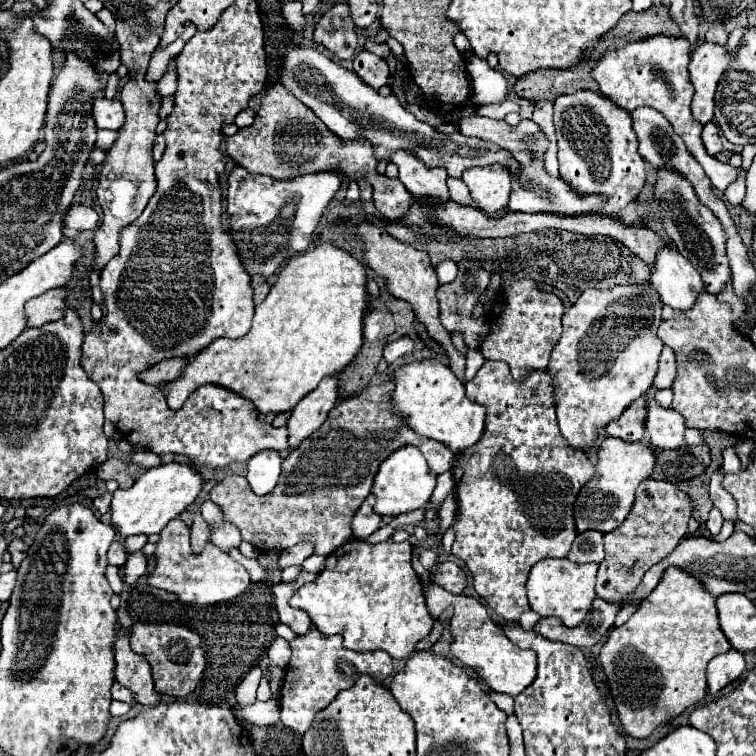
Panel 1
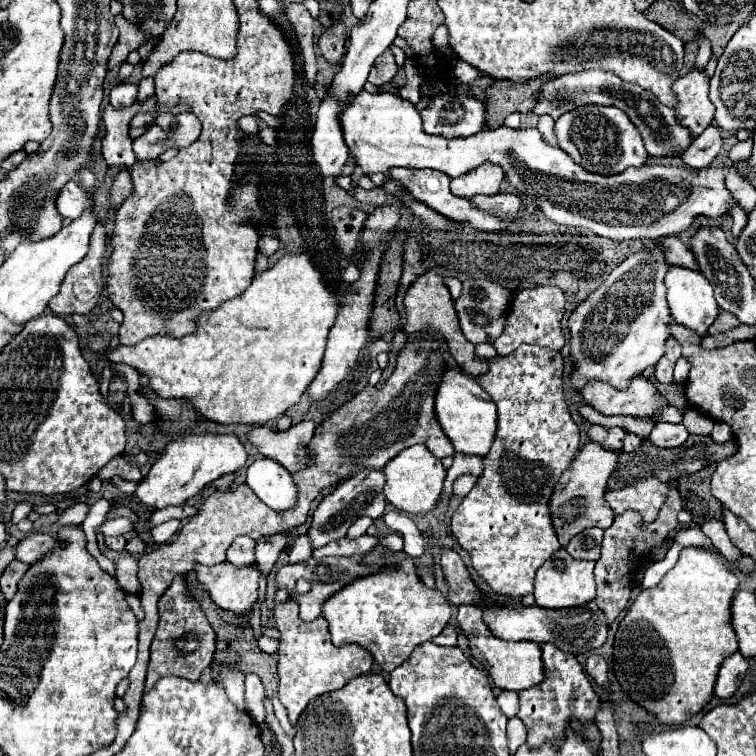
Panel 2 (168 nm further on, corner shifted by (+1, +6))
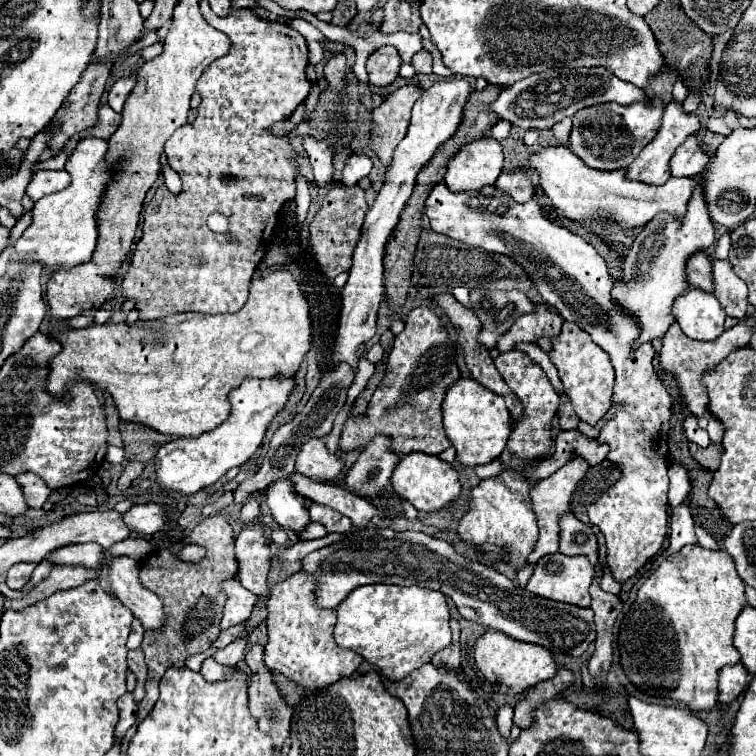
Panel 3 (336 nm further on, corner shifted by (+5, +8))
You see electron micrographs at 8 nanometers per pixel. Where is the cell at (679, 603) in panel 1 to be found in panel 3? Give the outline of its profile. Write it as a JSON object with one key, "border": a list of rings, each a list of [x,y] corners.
{"border":[[[686,545],[682,547],[678,553],[672,553],[666,561],[660,563],[660,567],[644,581],[644,585],[638,589],[638,597],[632,603],[630,611],[624,615],[622,619],[622,627],[620,627],[620,635],[618,635],[618,647],[620,647],[620,661],[622,667],[628,675],[628,679],[638,687],[638,691],[642,691],[648,697],[662,697],[662,699],[674,699],[684,703],[688,709],[692,711],[704,711],[704,709],[712,709],[718,703],[718,673],[722,667],[726,665],[734,665],[740,661],[740,653],[736,651],[736,647],[732,645],[732,635],[734,635],[734,621],[740,615],[740,611],[746,607],[746,595],[744,595],[744,583],[740,581],[736,569],[734,569],[734,561],[732,557],[720,549],[720,551],[712,551],[712,549],[704,549],[700,545]]]}

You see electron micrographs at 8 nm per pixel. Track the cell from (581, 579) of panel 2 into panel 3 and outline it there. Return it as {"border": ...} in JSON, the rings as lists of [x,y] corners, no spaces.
{"border":[[[554,553],[554,555],[546,555],[542,557],[536,567],[532,577],[526,583],[526,589],[532,591],[534,595],[540,595],[544,599],[552,599],[552,601],[562,601],[562,603],[572,603],[578,607],[590,607],[590,585],[592,585],[592,577],[594,577],[594,567],[590,565],[590,561],[582,555],[578,557],[566,557],[562,553]]]}

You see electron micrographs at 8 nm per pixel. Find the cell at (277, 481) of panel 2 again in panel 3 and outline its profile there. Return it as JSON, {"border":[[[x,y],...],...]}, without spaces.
{"border":[[[280,479],[266,489],[266,503],[282,529],[290,529],[300,537],[302,531],[308,527],[310,517],[304,499],[294,493],[288,479]]]}

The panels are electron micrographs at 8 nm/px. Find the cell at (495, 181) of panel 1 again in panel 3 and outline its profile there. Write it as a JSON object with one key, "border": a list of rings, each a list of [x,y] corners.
{"border":[[[480,137],[480,141],[472,141],[452,157],[448,163],[448,171],[444,177],[444,183],[454,193],[458,191],[480,191],[486,185],[494,185],[498,175],[502,173],[502,147],[494,137]]]}

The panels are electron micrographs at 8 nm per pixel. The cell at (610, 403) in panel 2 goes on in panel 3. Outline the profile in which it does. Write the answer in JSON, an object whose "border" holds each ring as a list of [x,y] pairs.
{"border":[[[564,323],[556,339],[552,339],[552,349],[548,351],[548,355],[558,369],[564,393],[570,397],[576,415],[594,427],[608,413],[613,394],[614,367],[610,365],[608,353],[602,347],[594,345],[588,333],[582,331],[576,323]]]}

